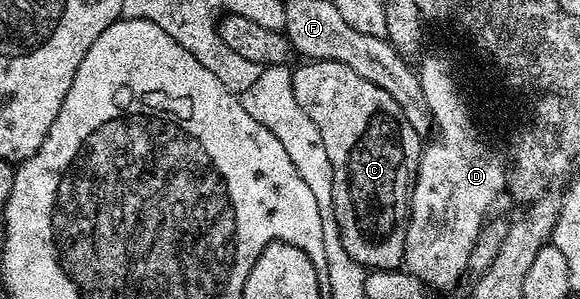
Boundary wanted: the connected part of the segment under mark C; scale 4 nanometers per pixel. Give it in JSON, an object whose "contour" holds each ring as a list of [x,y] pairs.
{"contour":[[[309,60],[301,62],[293,68],[293,85],[295,86],[295,102],[303,106],[307,118],[319,126],[319,134],[323,134],[323,146],[327,146],[327,158],[331,158],[331,170],[333,171],[333,205],[335,206],[335,218],[339,222],[339,234],[343,238],[343,246],[355,262],[359,262],[367,270],[397,270],[402,267],[405,258],[405,239],[407,238],[407,226],[409,225],[409,203],[413,197],[413,180],[417,177],[417,167],[421,161],[421,149],[423,137],[415,132],[414,127],[407,122],[406,115],[399,108],[391,95],[373,82],[369,82],[362,75],[353,71],[351,66],[339,61]]]}

